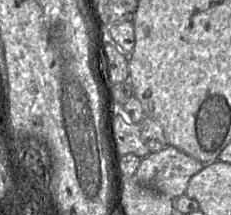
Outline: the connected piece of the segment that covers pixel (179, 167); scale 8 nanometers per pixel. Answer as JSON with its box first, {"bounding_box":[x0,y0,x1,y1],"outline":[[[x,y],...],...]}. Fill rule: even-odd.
{"bounding_box":[135,145,204,199],"outline":[[[168,145],[142,158],[135,178],[140,185],[177,199],[185,194],[190,179],[204,166],[197,159]]]}

